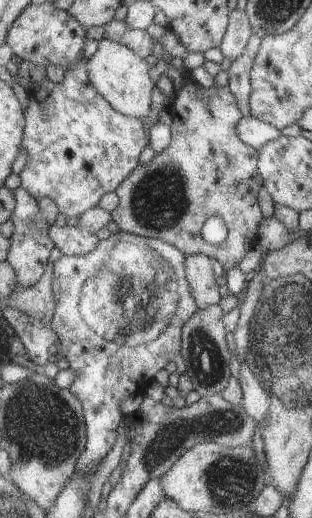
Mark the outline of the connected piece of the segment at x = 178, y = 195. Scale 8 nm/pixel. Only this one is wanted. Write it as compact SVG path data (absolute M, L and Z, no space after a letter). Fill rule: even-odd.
M177 74L175 80L180 81L176 81L175 98L168 106L173 118L172 142L164 152L156 154L149 163L139 164L132 174L122 181L116 190L120 204L111 213L120 230L141 237L165 240L186 255L205 254L220 261L227 272L238 266L246 258L248 250L258 243L258 225L263 219L258 208L258 190L263 186L263 178L258 168L260 149L246 144L239 137L237 124L243 114L239 109L238 99L229 86L204 88L195 83L188 74ZM252 208L258 208L256 224L252 220ZM210 216L219 216L226 224L228 235L220 244L210 244L200 234L201 226L204 226Z

